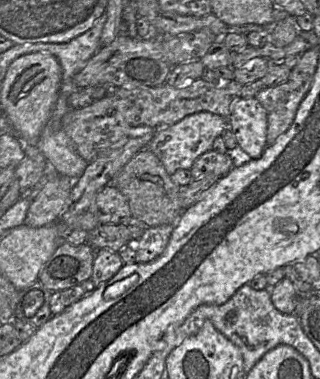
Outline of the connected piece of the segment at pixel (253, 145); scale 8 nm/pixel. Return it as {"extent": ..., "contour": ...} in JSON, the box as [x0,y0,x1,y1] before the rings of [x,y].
{"extent":[228,97,267,159],"contour":[[[239,97],[228,118],[238,145],[252,159],[259,158],[267,143],[267,111],[256,97]]]}

